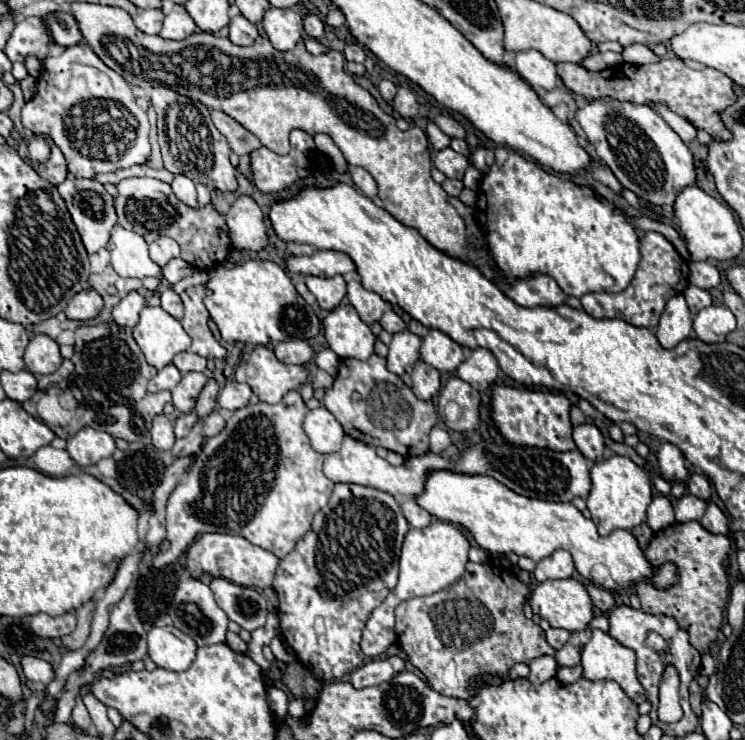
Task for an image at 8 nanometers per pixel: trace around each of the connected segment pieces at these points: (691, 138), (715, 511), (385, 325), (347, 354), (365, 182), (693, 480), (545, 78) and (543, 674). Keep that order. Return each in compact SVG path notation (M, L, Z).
M655 106L657 108L657 114L681 136L681 140L683 142L687 142L687 144L693 144L695 140L697 140L697 130L687 122L687 120L683 120L683 118L679 118L677 114L671 114L671 110L667 110L665 106Z
M709 502L705 516L699 520L701 526L705 530L709 530L711 534L729 534L729 520L725 518L725 514L719 510L717 504Z
M393 310L385 312L383 318L379 320L379 324L381 324L381 328L387 330L389 334L397 334L397 332L403 332L403 330L405 330L405 322L403 322Z
M341 304L323 318L325 340L339 358L367 360L373 354L375 336L351 304Z
M351 168L351 178L353 178L355 186L357 186L365 196L369 196L369 198L377 196L377 184L375 184L373 176L371 176L367 170L363 170L363 168Z
M693 474L691 478L689 478L689 482L687 482L687 488L689 488L689 492L693 494L693 496L697 496L697 498L701 498L701 500L709 500L711 498L711 484L709 484L709 480L705 478L705 476L701 476L701 474Z
M537 50L517 52L517 56L515 56L515 70L531 86L541 86L545 90L553 90L557 86L555 64L551 60L547 60Z
M541 656L541 658L535 658L535 662L531 662L529 668L531 668L529 672L531 682L545 682L547 678L553 678L557 674L559 664L555 656Z

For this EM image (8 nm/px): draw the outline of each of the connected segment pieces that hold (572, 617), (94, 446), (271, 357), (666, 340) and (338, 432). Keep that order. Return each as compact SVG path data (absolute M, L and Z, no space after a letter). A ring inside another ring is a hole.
M565 578L565 580L547 580L537 584L531 590L529 604L535 614L539 614L543 620L547 620L553 628L563 628L569 632L583 632L589 628L591 620L595 618L593 614L593 600L589 598L583 582L575 578Z
M81 428L67 440L67 454L77 466L91 466L115 452L115 440L107 432L93 428Z
M257 346L249 360L241 360L235 368L235 380L249 384L253 394L267 404L277 404L289 390L297 390L309 372L305 366L291 366L277 360L275 352Z
M673 296L659 320L657 340L663 348L675 348L681 340L687 340L693 335L693 320L685 298Z
M319 406L305 416L303 430L311 440L311 448L319 454L331 454L339 450L345 436L341 424L325 406Z

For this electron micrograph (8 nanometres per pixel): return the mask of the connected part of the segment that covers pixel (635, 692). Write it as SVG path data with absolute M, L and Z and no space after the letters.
M593 630L593 638L583 648L583 676L587 680L615 680L623 692L637 704L647 700L635 670L635 652L621 646L603 630Z

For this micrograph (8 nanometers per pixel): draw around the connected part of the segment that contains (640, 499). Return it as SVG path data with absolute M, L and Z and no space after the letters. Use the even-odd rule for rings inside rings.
M611 456L605 462L597 462L591 468L591 492L587 508L601 536L609 536L613 530L633 530L645 522L647 506L651 504L653 488L649 473L625 456ZM651 494L651 496L649 496Z

